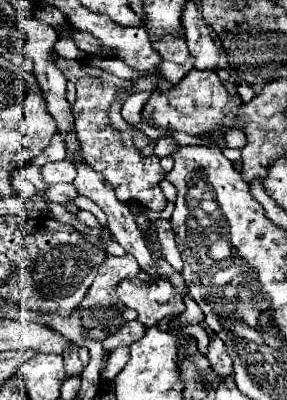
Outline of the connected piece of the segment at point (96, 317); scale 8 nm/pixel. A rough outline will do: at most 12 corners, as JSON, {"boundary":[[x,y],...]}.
{"boundary":[[130,254],[106,256],[80,306],[92,328],[118,332],[126,306],[116,286],[136,278]]}

